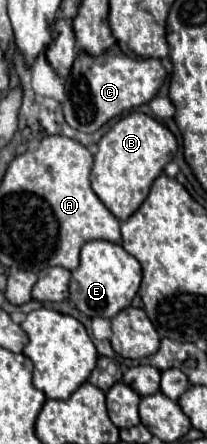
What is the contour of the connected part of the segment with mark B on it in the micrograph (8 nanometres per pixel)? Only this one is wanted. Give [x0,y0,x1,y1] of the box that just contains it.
[92,113,178,221]

